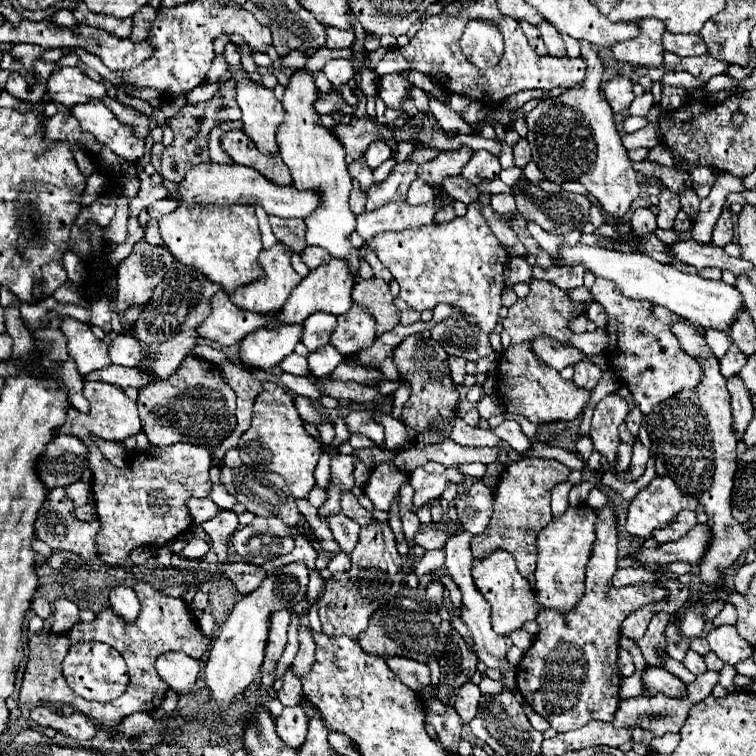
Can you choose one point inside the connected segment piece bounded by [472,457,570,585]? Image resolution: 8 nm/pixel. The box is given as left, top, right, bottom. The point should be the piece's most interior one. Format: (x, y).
(522, 502)

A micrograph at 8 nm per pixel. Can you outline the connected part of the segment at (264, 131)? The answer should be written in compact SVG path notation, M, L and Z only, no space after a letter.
M228 41L222 55L224 55L224 59L226 59L228 71L232 73L230 79L236 81L236 103L238 103L238 107L242 109L244 131L246 131L246 135L256 143L256 147L258 147L260 151L264 151L264 153L274 153L274 151L278 151L274 133L276 133L276 127L284 121L284 107L282 107L282 103L274 97L274 91L272 91L272 89L268 89L268 87L252 81L252 79L246 75L244 67L242 67L242 61L240 61L240 51L242 51L242 47L240 47L238 43Z

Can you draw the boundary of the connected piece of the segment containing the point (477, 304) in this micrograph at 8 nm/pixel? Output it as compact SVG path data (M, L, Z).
M470 203L464 217L456 217L448 223L430 223L428 227L408 229L408 231L386 231L376 235L372 241L364 243L358 249L358 259L366 259L366 255L374 251L376 257L386 265L386 269L394 275L400 285L400 297L416 311L434 309L438 303L450 303L460 307L464 313L476 319L476 325L484 333L492 333L494 325L500 317L502 307L502 291L504 291L504 263L500 259L500 241L488 229L486 221L480 215L480 205Z

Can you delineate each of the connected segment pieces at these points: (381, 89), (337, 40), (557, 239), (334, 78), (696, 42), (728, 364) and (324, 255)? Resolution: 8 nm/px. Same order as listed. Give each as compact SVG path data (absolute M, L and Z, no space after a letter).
M398 73L386 75L380 79L378 83L378 95L384 99L384 103L388 107L400 107L400 101L406 99L406 89L408 89L408 81L404 77L400 77Z
M326 27L326 33L328 33L326 47L330 47L330 49L352 47L352 43L354 43L354 33L352 31L342 31L342 29L336 29L336 27Z
M528 223L528 231L530 231L530 235L536 239L538 245L549 253L556 265L560 265L560 263L558 263L558 243L578 243L580 237L582 237L582 231L572 231L572 233L568 233L568 235L548 233L540 229L536 223L534 223L534 225Z
M332 59L332 61L328 61L324 65L322 71L324 71L324 75L330 79L330 83L334 87L338 87L338 85L342 85L348 79L354 77L354 69L352 69L352 65L346 59Z
M666 31L664 37L662 37L662 45L664 45L664 51L676 53L678 57L706 53L704 39L700 39L698 33L692 33L692 35L674 35L674 33Z
M732 343L730 345L730 349L726 351L726 355L720 359L720 373L728 379L728 377L732 377L732 375L736 375L740 369L742 369L742 365L746 363L746 355L740 355L740 351L736 351L736 345Z
M306 247L302 253L302 261L308 265L308 269L316 269L322 263L328 263L330 255L322 247Z

